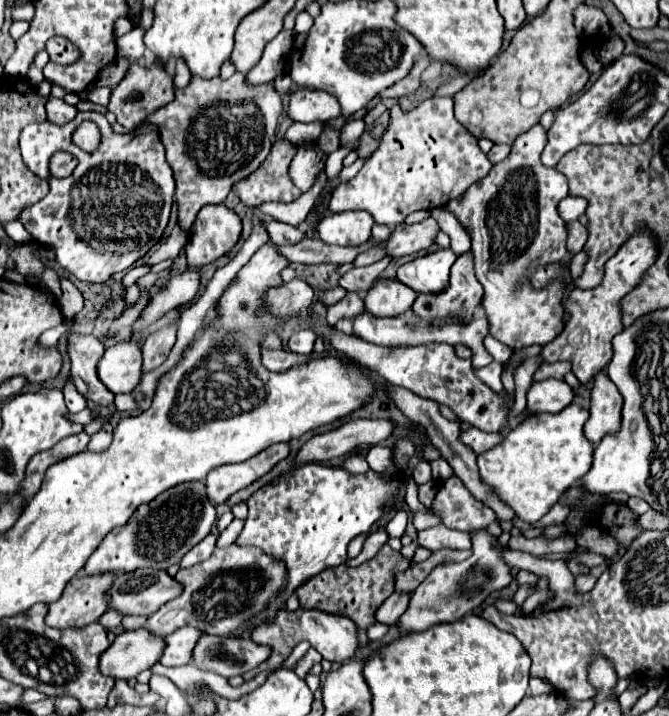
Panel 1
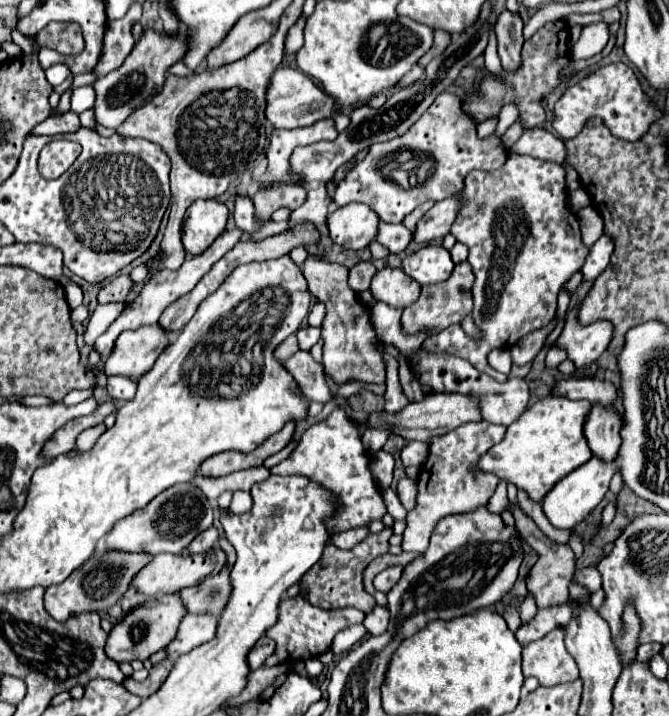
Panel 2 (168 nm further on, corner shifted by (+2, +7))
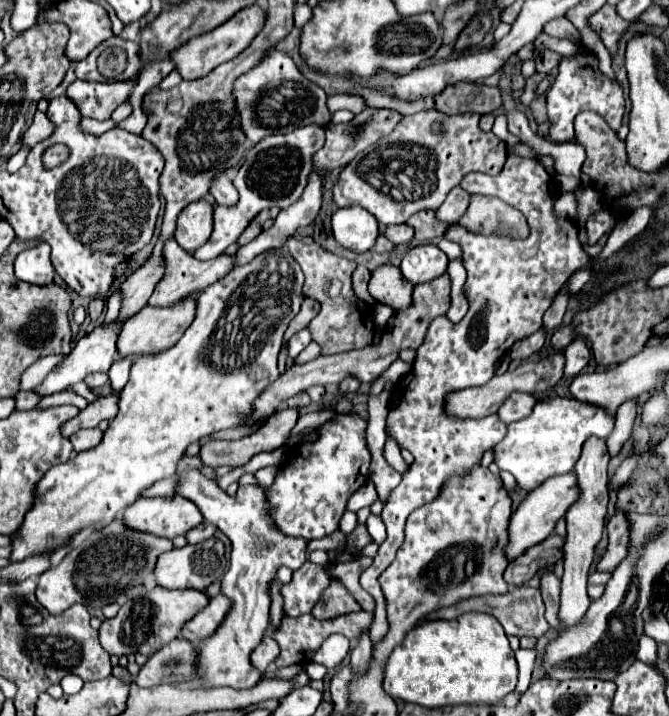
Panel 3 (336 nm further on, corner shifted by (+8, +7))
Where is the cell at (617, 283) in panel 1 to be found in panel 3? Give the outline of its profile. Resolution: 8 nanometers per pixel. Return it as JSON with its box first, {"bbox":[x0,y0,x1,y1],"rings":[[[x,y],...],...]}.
{"bbox":[564,339,590,377],"rings":[[[582,339],[572,341],[566,351],[566,367],[564,367],[564,375],[566,377],[576,377],[590,361],[590,349],[586,347],[586,343]]]}

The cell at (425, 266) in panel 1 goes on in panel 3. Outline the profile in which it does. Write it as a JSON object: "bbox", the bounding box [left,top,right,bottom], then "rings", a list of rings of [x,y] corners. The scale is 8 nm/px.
{"bbox":[400,245,448,285],"rings":[[[416,245],[404,255],[400,263],[402,275],[414,285],[428,283],[444,275],[446,267],[448,267],[448,257],[436,245]]]}

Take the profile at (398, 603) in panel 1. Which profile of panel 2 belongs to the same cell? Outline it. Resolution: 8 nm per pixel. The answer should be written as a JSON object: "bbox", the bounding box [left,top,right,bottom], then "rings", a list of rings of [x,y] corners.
{"bbox":[364,605,390,635],"rings":[[[376,605],[374,611],[370,615],[366,615],[364,625],[366,625],[366,629],[368,629],[370,635],[382,635],[386,631],[386,627],[388,627],[388,621],[390,621],[388,607]]]}

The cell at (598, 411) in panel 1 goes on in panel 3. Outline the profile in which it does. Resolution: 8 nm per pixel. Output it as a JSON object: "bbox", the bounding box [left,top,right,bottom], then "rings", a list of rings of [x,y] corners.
{"bbox":[560,437,608,629],"rings":[[[590,437],[584,447],[582,455],[574,467],[576,473],[576,485],[580,489],[580,497],[576,503],[570,505],[566,513],[566,523],[568,523],[568,533],[566,533],[566,543],[564,543],[564,577],[562,577],[562,605],[560,605],[560,619],[562,619],[562,629],[576,625],[584,613],[590,607],[590,597],[586,593],[588,587],[588,569],[594,557],[594,547],[602,537],[604,531],[604,517],[606,517],[606,505],[608,505],[608,451],[606,443],[602,439]]]}

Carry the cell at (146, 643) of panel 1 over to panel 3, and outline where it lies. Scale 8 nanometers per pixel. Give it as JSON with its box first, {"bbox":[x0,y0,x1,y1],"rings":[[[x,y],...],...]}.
{"bbox":[100,585,210,655],"rings":[[[158,585],[148,595],[124,603],[116,617],[104,619],[100,627],[100,645],[110,655],[132,655],[132,653],[152,655],[158,649],[162,649],[168,641],[176,639],[184,623],[190,621],[200,609],[204,609],[208,601],[210,599],[204,591],[196,591],[196,589],[170,591]]]}

